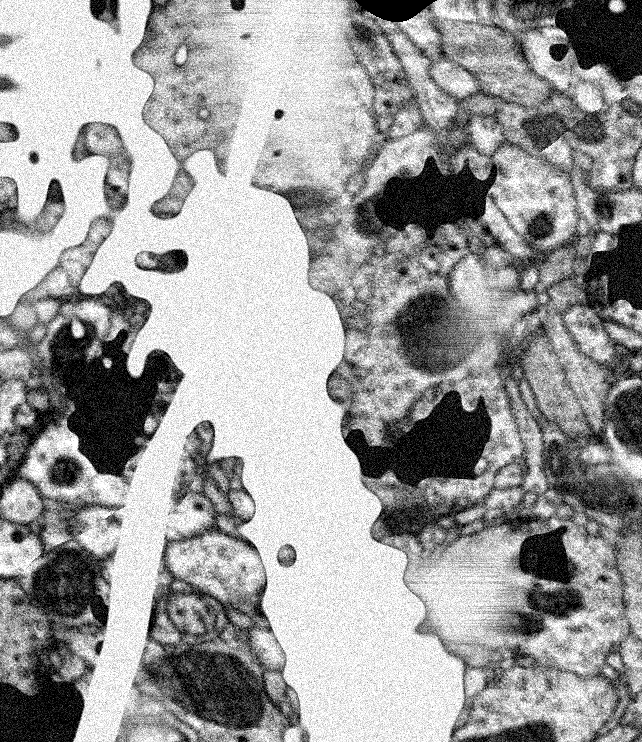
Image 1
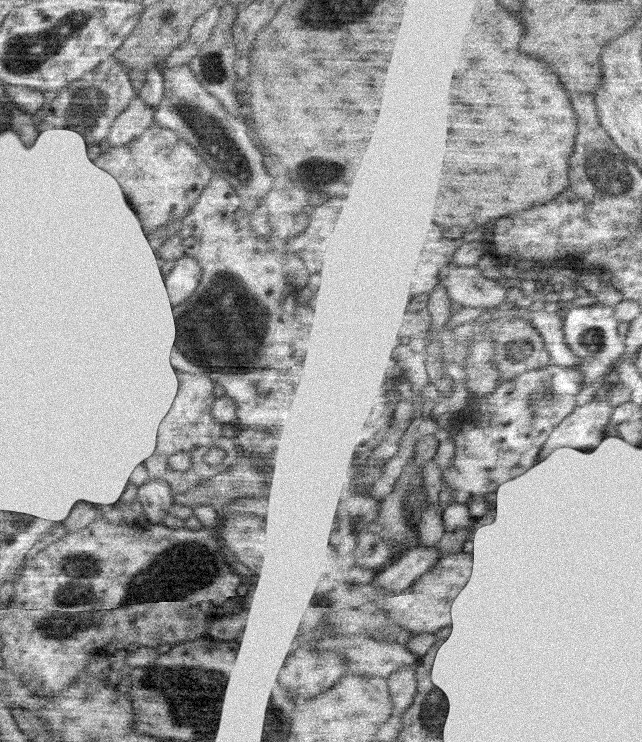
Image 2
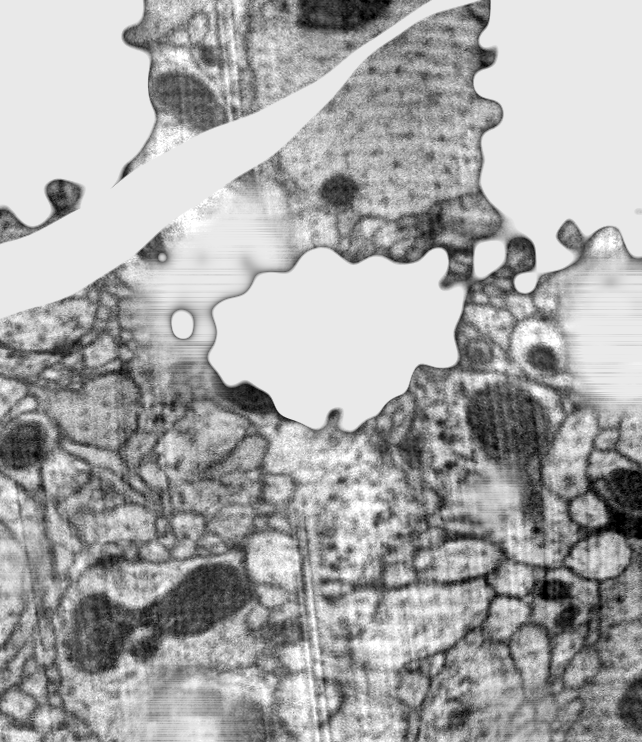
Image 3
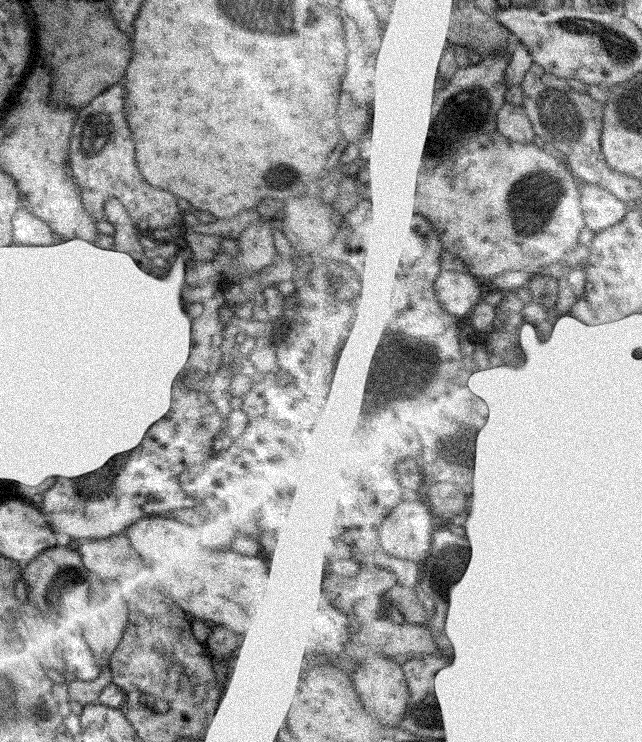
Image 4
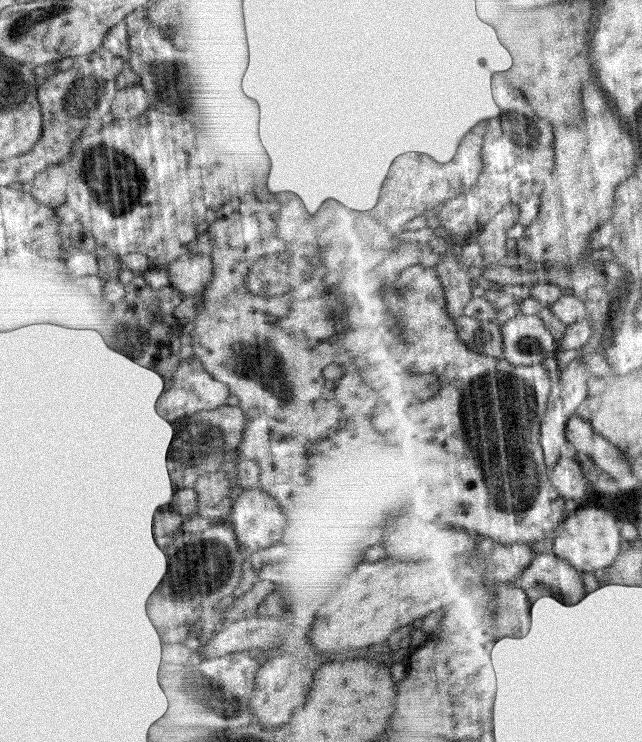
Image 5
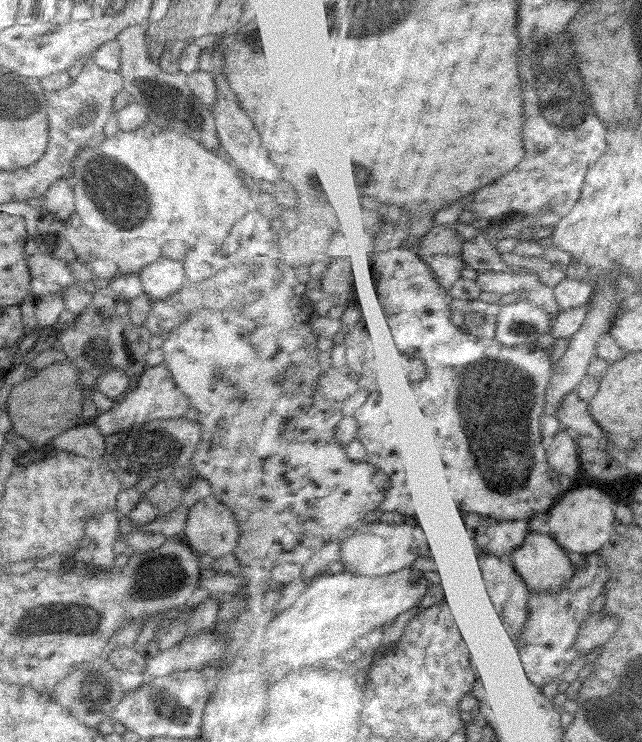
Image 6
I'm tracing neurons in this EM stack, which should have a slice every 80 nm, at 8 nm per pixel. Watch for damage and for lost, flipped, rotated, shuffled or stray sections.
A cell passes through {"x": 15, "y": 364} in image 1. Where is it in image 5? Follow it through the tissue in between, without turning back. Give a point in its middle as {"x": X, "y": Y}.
{"x": 634, "y": 347}

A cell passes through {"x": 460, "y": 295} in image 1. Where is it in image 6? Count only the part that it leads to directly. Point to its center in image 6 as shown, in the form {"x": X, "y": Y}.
{"x": 163, "y": 276}

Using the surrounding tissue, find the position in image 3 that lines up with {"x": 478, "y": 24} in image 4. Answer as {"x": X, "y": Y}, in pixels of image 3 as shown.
{"x": 164, "y": 0}

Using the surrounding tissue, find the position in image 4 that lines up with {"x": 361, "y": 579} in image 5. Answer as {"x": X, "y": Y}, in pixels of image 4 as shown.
{"x": 260, "y": 576}

